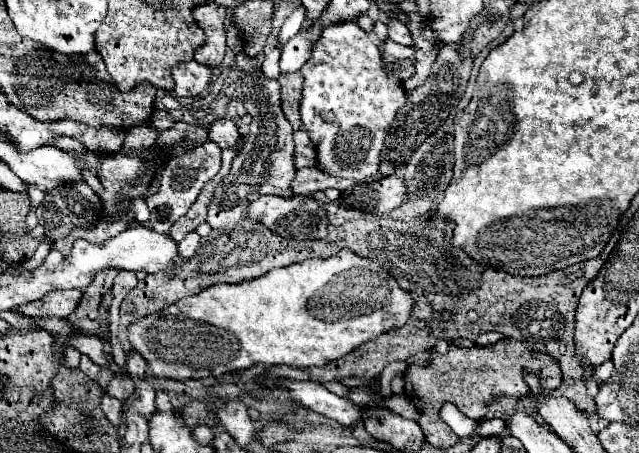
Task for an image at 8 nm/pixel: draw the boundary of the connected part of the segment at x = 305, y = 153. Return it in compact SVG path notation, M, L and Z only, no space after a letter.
M304 129L296 131L294 133L294 169L302 169L302 167L314 167L318 169L318 163L316 163L316 149L314 149L314 143L310 141L308 133Z

